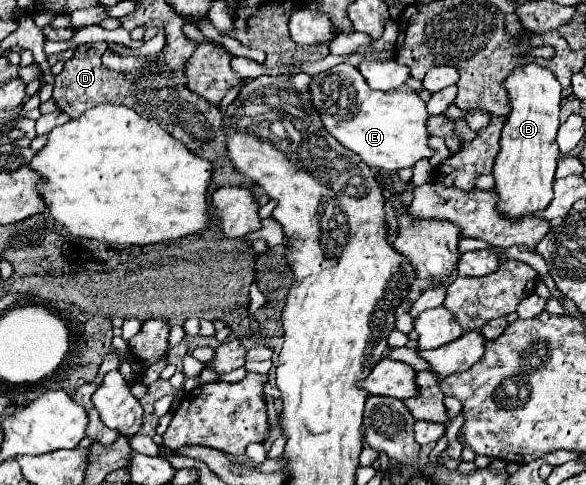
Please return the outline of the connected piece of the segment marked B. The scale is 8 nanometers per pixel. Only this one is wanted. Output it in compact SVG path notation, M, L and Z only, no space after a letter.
M535 63L519 67L507 77L505 89L511 99L511 115L505 121L499 155L495 157L493 177L499 193L499 211L509 219L521 219L547 207L553 199L553 179L559 159L555 135L559 129L561 85L553 72Z

